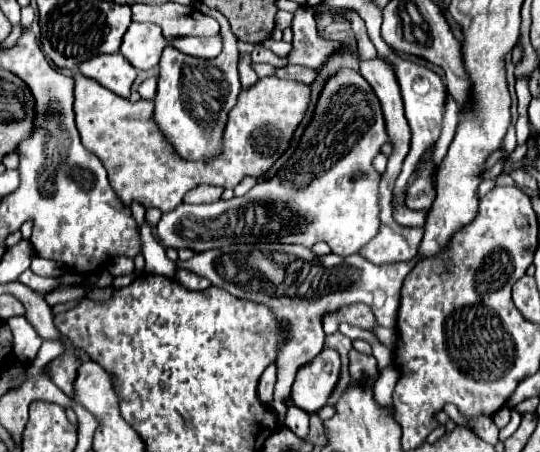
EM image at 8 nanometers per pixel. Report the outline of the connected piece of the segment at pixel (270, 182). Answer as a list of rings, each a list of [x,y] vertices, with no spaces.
[[[338,71],[324,87],[320,101],[314,111],[314,119],[304,131],[304,137],[294,151],[292,159],[284,169],[272,179],[258,179],[258,185],[244,197],[234,197],[222,203],[206,205],[178,205],[174,211],[164,213],[156,225],[156,237],[162,247],[172,249],[192,249],[196,253],[218,249],[234,243],[258,243],[278,239],[280,243],[296,243],[312,247],[318,241],[326,241],[336,255],[352,255],[360,251],[380,227],[380,207],[378,207],[378,183],[380,173],[374,169],[372,159],[380,153],[380,147],[390,143],[386,135],[386,123],[378,97],[374,95],[370,83],[356,71]]]

